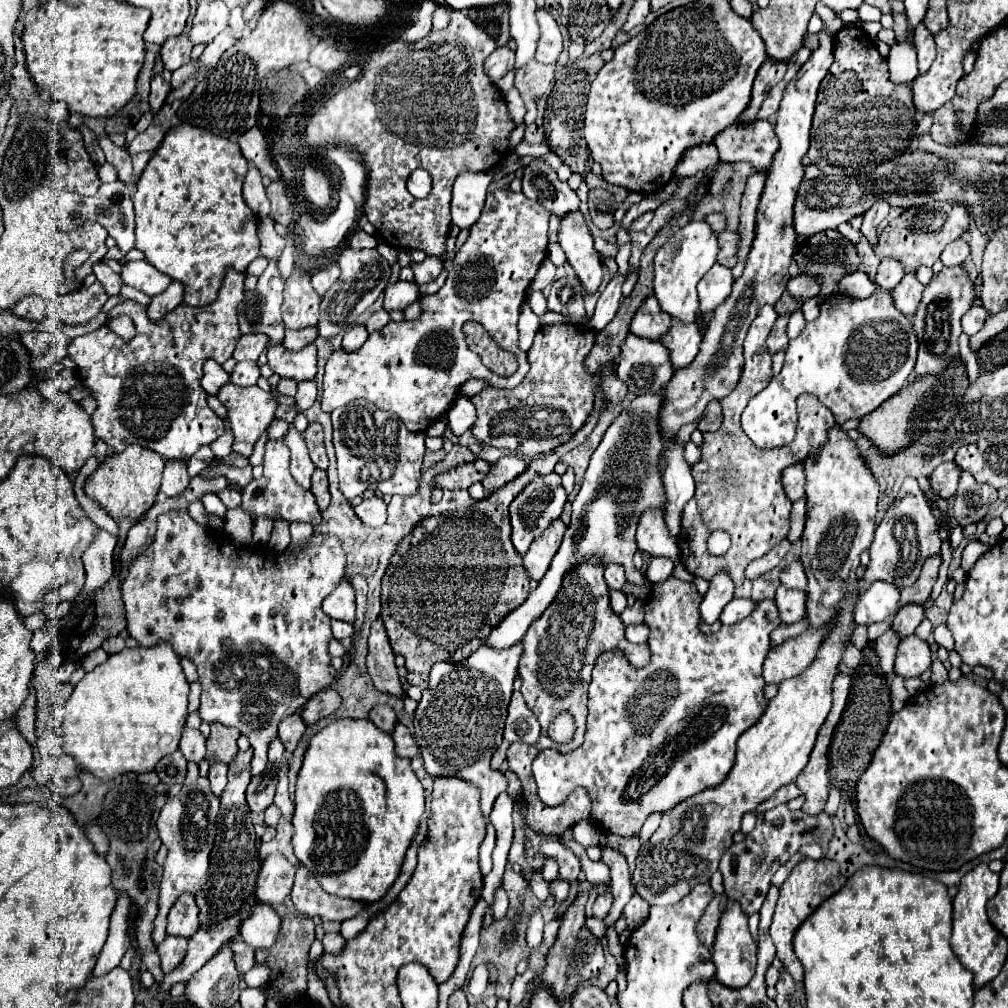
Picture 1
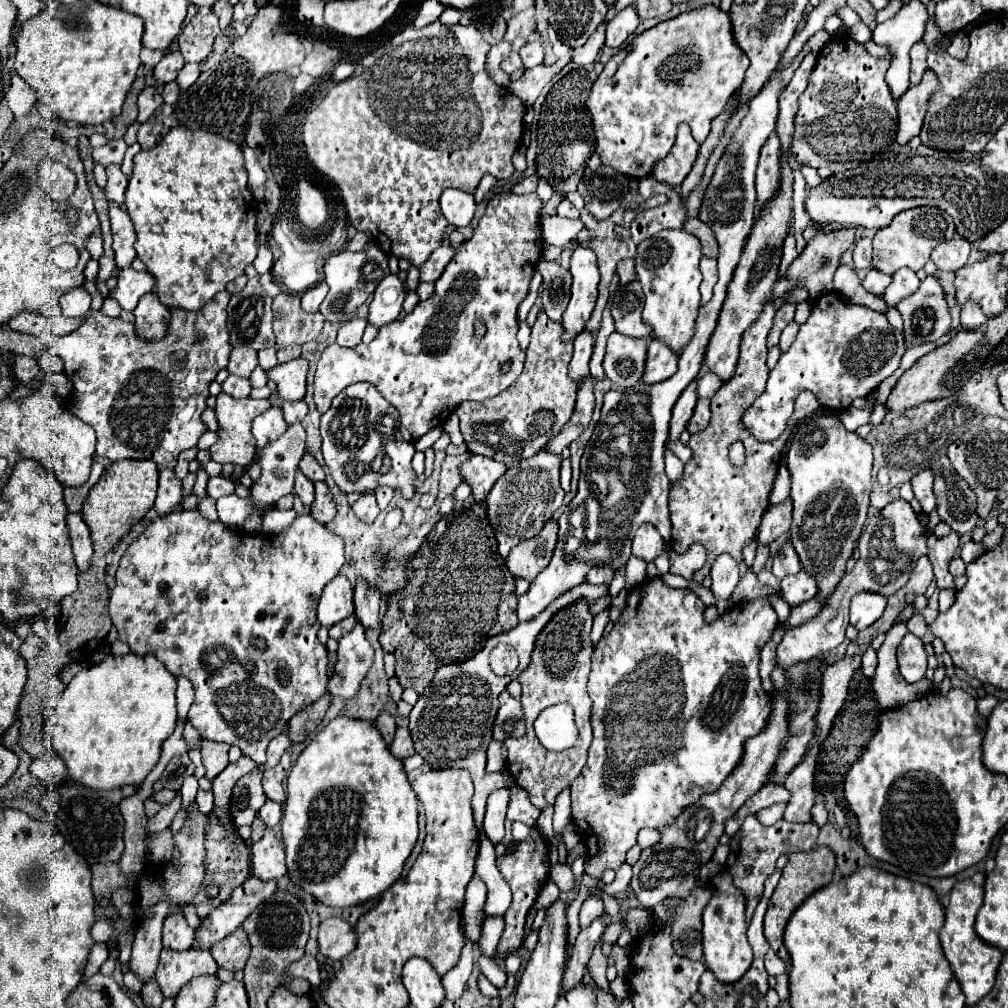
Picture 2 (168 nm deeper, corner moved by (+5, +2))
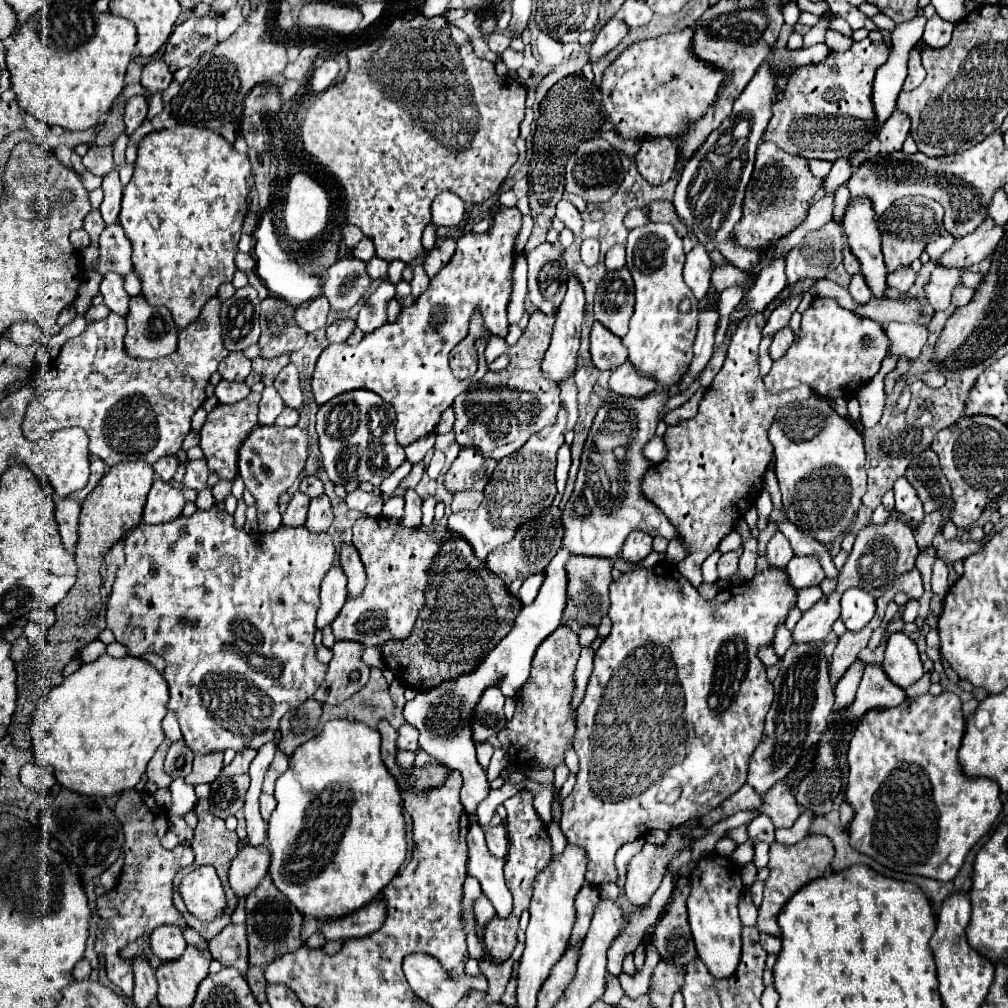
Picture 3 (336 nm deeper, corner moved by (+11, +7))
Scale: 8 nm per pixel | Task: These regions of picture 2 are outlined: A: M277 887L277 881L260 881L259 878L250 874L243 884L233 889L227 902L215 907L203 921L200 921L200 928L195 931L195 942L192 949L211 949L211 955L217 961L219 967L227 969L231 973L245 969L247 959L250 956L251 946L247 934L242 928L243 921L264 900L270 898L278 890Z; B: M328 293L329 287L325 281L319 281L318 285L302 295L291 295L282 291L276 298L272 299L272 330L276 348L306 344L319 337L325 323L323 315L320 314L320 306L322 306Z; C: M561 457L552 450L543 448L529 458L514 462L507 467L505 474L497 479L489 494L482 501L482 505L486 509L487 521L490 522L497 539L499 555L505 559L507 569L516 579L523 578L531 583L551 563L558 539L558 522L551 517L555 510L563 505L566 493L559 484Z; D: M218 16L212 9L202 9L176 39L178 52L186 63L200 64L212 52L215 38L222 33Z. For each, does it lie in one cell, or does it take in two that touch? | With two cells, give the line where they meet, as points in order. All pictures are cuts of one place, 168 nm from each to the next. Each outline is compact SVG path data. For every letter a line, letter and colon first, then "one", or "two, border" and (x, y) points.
A: two, border (241, 926), (239, 925), (225, 937), (219, 939), (211, 948)
B: two, border (300, 295), (299, 302), (304, 311), (319, 313)
C: two, border (551, 519), (537, 534), (515, 545), (505, 558)
D: one

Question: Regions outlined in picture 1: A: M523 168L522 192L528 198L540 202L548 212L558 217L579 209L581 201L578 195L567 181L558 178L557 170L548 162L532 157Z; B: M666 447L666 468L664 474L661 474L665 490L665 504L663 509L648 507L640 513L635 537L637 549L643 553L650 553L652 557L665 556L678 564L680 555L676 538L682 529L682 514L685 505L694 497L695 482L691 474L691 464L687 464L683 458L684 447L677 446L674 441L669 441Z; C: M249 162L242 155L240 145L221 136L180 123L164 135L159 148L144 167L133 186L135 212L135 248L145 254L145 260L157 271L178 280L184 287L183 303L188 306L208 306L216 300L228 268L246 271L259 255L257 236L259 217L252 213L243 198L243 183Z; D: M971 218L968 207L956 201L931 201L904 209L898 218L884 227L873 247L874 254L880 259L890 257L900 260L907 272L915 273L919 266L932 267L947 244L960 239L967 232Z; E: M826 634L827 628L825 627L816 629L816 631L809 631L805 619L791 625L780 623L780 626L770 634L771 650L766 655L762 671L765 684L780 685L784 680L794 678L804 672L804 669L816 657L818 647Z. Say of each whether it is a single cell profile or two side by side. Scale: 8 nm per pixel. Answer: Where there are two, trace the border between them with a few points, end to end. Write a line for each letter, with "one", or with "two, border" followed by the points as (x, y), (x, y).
A: one
B: two, border (663, 509), (665, 525), (668, 532), (675, 538)
C: one
D: one
E: two, border (807, 630), (786, 639), (777, 646), (771, 647)

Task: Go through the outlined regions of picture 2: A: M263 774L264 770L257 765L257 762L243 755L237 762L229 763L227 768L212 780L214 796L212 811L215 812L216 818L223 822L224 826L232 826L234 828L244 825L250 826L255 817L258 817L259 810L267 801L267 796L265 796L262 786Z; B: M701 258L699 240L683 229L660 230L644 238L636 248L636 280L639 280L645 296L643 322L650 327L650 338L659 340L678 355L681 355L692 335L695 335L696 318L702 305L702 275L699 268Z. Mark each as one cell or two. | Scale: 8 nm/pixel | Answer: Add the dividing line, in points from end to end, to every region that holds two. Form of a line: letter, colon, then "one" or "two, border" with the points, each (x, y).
A: two, border (259, 766), (241, 777), (231, 790), (229, 815), (234, 826)
B: one

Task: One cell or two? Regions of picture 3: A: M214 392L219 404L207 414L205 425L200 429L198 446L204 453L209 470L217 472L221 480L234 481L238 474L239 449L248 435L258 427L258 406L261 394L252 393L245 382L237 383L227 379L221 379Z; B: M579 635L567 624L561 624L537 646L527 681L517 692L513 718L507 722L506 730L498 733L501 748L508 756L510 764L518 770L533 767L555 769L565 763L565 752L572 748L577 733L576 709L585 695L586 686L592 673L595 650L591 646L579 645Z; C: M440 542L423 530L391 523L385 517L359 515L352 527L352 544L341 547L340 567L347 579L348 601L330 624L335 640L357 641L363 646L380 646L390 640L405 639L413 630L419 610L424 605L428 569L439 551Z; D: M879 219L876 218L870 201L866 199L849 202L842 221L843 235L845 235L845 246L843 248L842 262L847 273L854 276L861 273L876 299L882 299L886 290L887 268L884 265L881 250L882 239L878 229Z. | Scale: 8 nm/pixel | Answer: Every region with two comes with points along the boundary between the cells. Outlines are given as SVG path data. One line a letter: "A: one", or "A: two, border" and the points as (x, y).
A: two, border (251, 393), (232, 403), (219, 403)
B: two, border (582, 647), (573, 673), (574, 690), (571, 706), (575, 710)
C: two, border (353, 544), (366, 574), (366, 585), (365, 589), (358, 596), (348, 598)
D: two, border (845, 245), (860, 263), (860, 271)

